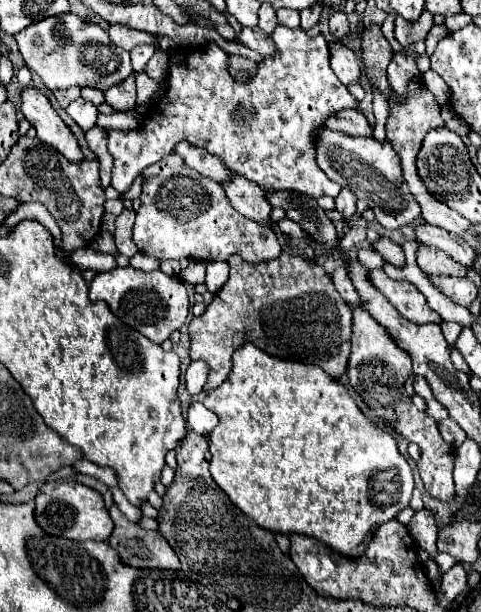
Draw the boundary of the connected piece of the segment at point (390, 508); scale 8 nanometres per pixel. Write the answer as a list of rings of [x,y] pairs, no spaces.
[[[244,343],[236,349],[232,363],[234,365],[232,365],[228,379],[218,389],[210,391],[204,399],[204,405],[220,417],[218,427],[208,435],[210,453],[212,453],[210,473],[212,473],[214,481],[218,483],[218,487],[222,487],[222,491],[230,497],[230,501],[264,529],[278,531],[278,533],[304,533],[304,535],[310,535],[310,537],[330,545],[330,549],[334,549],[342,555],[348,555],[348,557],[362,555],[368,541],[372,539],[374,531],[378,529],[378,525],[382,525],[384,521],[390,521],[402,509],[406,509],[410,505],[410,497],[414,491],[414,475],[412,475],[412,469],[410,469],[406,457],[400,455],[396,439],[384,427],[370,421],[358,409],[358,405],[350,397],[348,389],[340,381],[330,377],[324,369],[318,369],[318,365],[308,365],[308,363],[300,363],[300,361],[298,363],[282,361],[278,357],[270,357],[266,351],[262,351],[250,343]]]

